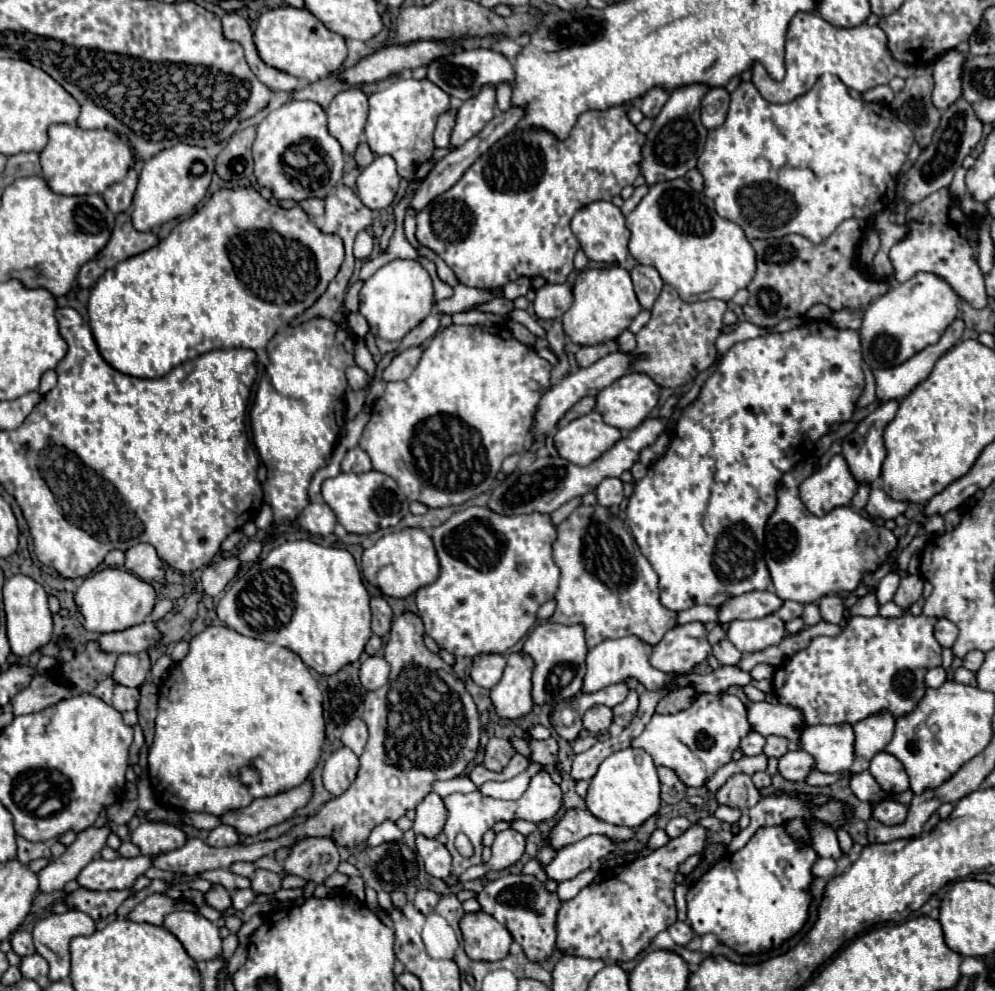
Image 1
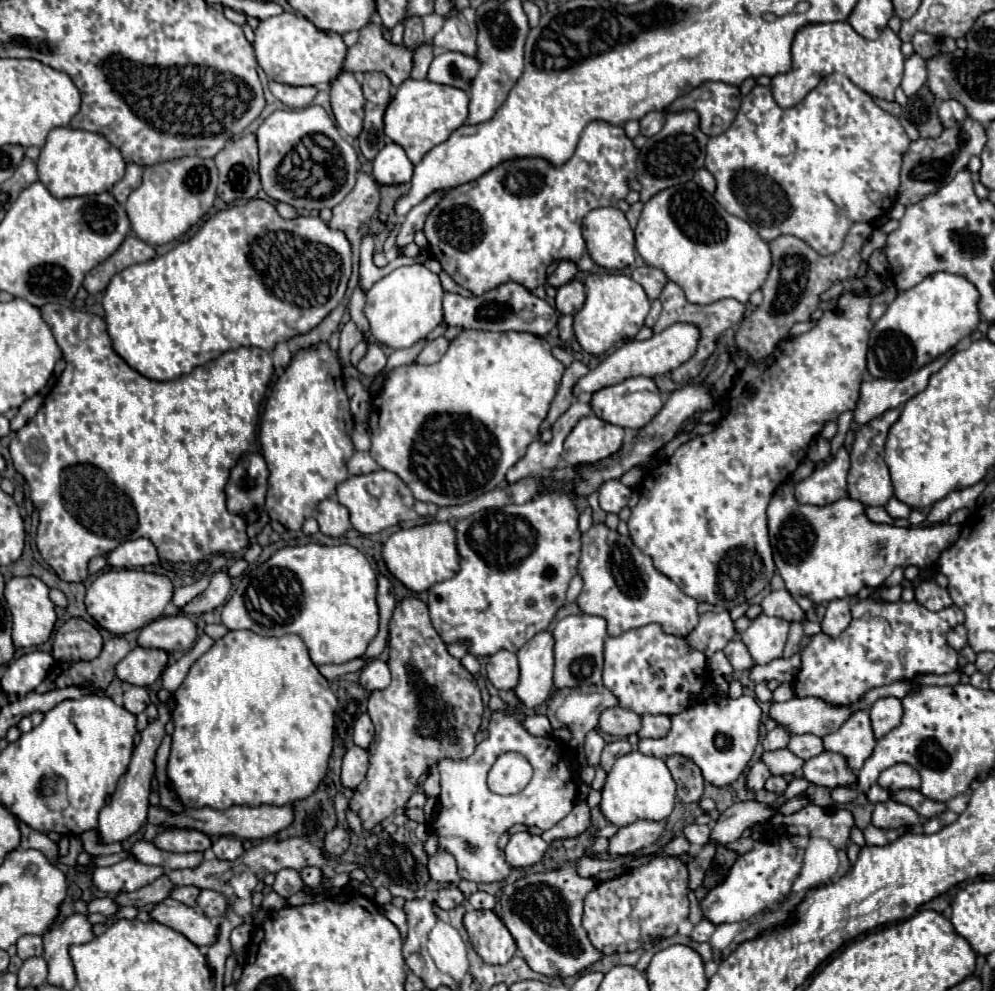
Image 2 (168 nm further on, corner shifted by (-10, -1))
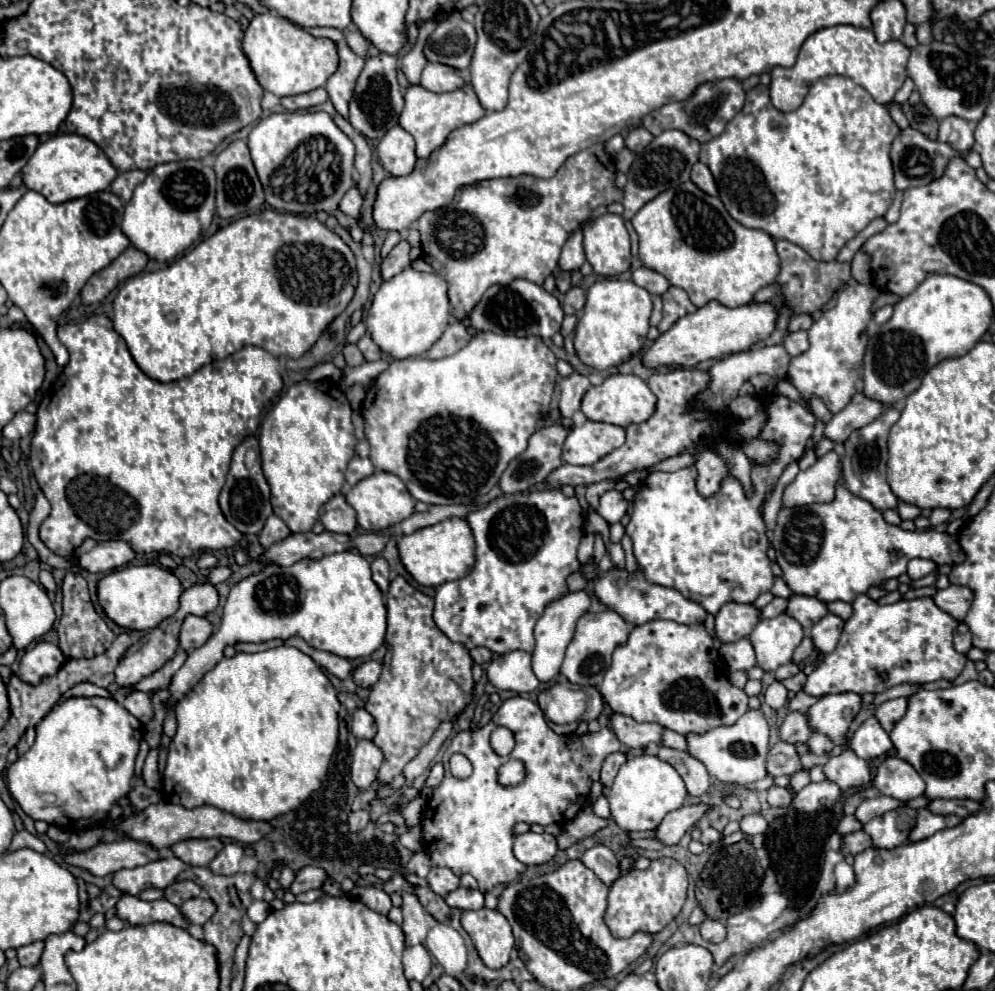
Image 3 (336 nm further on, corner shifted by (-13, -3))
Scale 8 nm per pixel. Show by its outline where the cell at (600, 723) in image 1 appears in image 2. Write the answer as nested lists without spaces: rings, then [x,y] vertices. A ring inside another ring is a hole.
[[[611,707],[611,709],[605,709],[599,717],[599,729],[603,733],[609,733],[615,737],[635,735],[639,731],[639,727],[641,727],[641,719],[631,709]]]

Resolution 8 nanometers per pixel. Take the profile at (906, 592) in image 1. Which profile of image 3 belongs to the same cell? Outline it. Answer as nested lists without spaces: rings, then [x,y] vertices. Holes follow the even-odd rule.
[[[950,585],[948,589],[942,589],[934,595],[934,601],[940,609],[950,613],[954,619],[962,621],[972,605],[972,591],[962,585]]]

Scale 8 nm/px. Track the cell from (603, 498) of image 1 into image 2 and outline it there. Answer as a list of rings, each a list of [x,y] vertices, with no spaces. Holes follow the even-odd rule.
[[[607,481],[599,489],[599,505],[607,513],[619,513],[627,505],[631,493],[633,491],[625,487],[621,481]]]

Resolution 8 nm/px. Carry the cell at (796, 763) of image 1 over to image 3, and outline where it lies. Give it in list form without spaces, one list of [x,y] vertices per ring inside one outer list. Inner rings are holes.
[[[844,749],[842,755],[832,757],[826,763],[824,773],[826,773],[828,779],[832,779],[834,783],[838,783],[842,789],[868,785],[872,781],[868,761],[860,759],[852,749]]]

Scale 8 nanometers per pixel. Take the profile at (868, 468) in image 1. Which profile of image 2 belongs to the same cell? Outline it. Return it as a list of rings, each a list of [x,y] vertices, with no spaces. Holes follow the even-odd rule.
[[[889,409],[881,417],[861,425],[855,435],[855,441],[851,447],[851,471],[849,471],[847,483],[849,483],[849,497],[861,501],[863,505],[885,505],[893,495],[889,469],[883,463],[883,445],[887,441],[887,433],[891,425],[897,421],[899,415],[901,415],[901,409]]]

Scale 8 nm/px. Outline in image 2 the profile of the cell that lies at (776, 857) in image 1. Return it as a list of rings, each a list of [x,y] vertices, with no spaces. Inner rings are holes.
[[[781,835],[771,843],[759,843],[745,855],[741,855],[729,869],[723,883],[713,887],[701,899],[701,911],[713,925],[721,923],[745,923],[759,913],[771,909],[791,893],[791,885],[797,881],[803,855],[809,845],[809,837],[803,835]]]

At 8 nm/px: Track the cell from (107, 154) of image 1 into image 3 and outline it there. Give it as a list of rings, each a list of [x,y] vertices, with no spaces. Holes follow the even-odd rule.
[[[62,133],[38,145],[34,155],[22,167],[22,185],[26,189],[40,191],[50,203],[64,203],[108,189],[116,175],[118,171],[112,167],[110,159],[90,139],[72,133]]]

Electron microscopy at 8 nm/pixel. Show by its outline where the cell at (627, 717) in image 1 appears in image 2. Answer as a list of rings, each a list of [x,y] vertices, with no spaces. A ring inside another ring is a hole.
[[[641,715],[641,729],[639,737],[663,737],[671,727],[671,721],[667,715]]]

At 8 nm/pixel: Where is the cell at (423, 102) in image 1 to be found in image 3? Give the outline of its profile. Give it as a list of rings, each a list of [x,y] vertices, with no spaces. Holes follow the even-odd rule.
[[[414,85],[404,93],[404,99],[406,105],[400,115],[400,127],[406,129],[416,139],[416,155],[422,159],[428,157],[436,147],[440,147],[454,129],[474,123],[486,115],[484,107],[480,105],[470,85],[458,87],[456,91],[448,91],[448,93],[430,93],[424,87]]]

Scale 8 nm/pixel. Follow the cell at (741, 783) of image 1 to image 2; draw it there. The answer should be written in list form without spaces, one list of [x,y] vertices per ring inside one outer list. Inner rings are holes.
[[[757,761],[757,763],[749,769],[749,773],[747,773],[747,783],[745,783],[745,787],[747,787],[749,791],[761,791],[763,785],[765,785],[767,775],[769,775],[767,765],[765,765],[763,761]]]

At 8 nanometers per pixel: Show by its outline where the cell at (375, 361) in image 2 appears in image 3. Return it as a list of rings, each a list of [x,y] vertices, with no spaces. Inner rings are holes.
[[[364,333],[362,339],[360,339],[356,345],[358,345],[358,349],[364,353],[366,361],[378,361],[378,359],[382,359],[382,351],[380,351],[380,347],[372,341],[372,337],[370,337],[368,333]]]

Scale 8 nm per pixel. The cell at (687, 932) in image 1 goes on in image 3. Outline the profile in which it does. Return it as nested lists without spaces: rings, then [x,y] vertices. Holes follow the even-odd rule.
[[[708,919],[700,925],[700,931],[702,931],[702,937],[706,941],[712,941],[712,943],[720,943],[720,941],[726,939],[726,927],[720,921]]]

